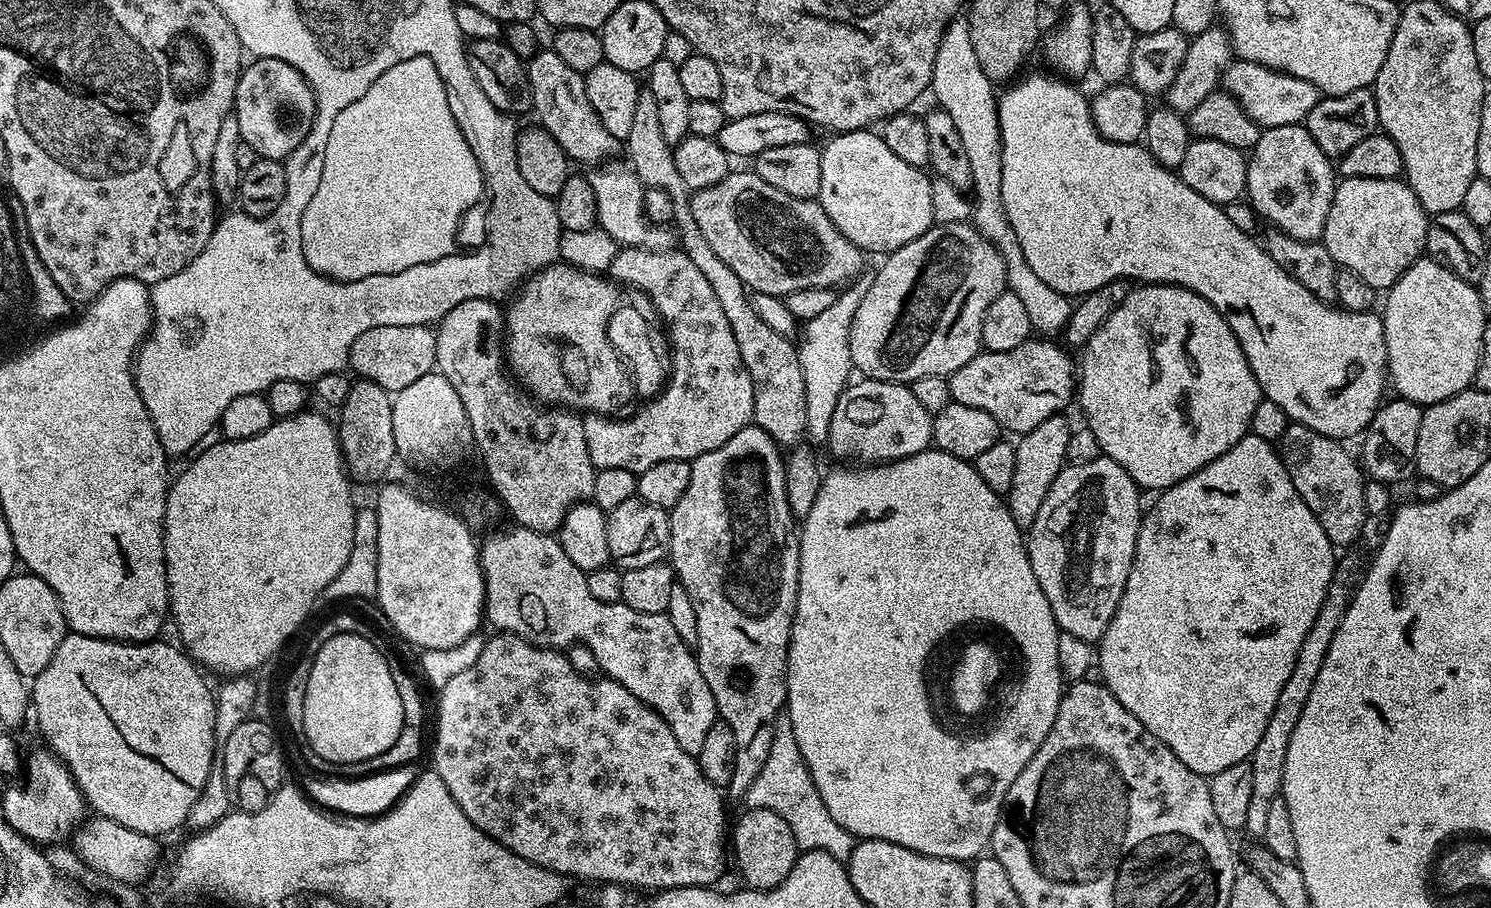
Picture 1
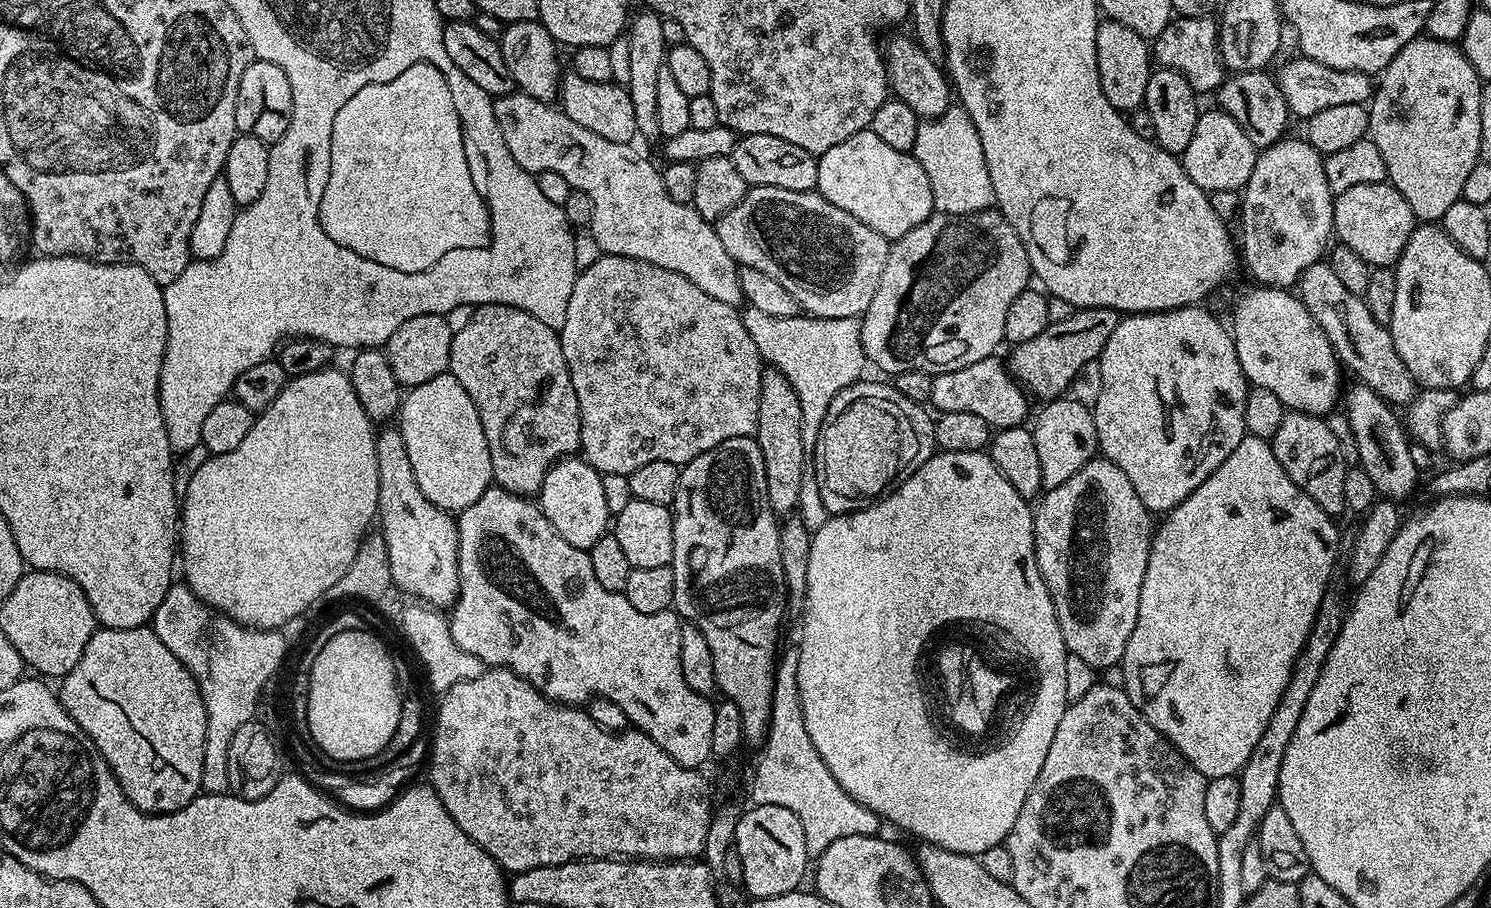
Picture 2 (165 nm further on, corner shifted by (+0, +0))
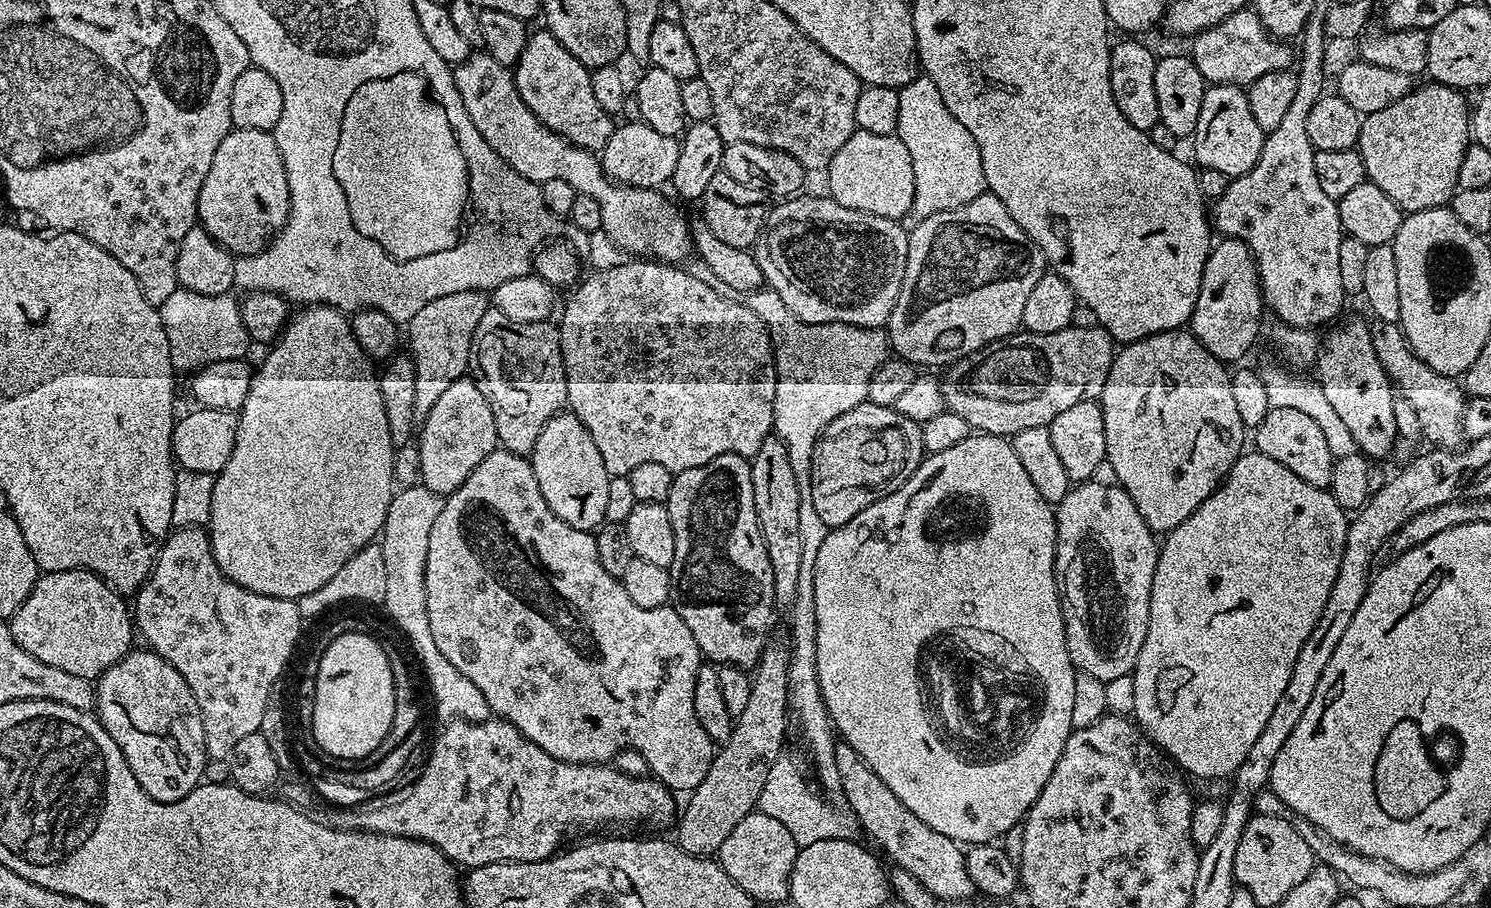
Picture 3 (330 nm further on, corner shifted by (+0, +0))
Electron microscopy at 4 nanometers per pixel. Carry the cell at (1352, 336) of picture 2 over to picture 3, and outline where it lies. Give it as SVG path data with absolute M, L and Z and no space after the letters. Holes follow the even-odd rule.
M1380 320L1378 326L1372 328L1374 354L1378 354L1378 362L1392 381L1395 391L1418 414L1423 439L1427 442L1429 440L1429 445L1437 448L1459 449L1465 443L1466 393L1461 381L1446 374L1438 374L1438 370L1426 366L1426 362L1418 359L1412 353L1412 347L1408 345L1408 340L1404 337L1404 331L1400 329L1399 323Z

